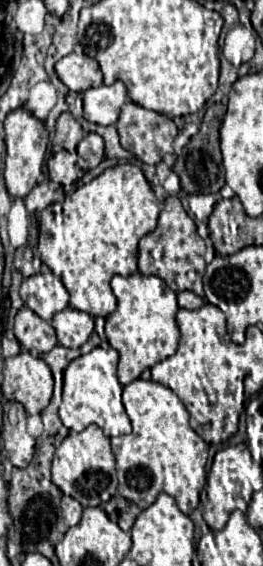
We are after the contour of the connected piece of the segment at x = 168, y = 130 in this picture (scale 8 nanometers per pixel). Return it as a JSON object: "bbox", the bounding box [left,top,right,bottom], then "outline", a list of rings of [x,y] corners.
{"bbox":[116,101,178,165],"outline":[[[126,101],[122,111],[120,111],[120,119],[118,119],[116,127],[118,127],[122,147],[132,151],[140,161],[144,161],[148,165],[156,165],[156,163],[162,161],[164,155],[174,153],[172,143],[174,143],[174,137],[178,135],[178,127],[170,117],[166,117],[162,113],[148,111],[148,109],[140,107],[140,105],[132,103],[132,101]]]}

